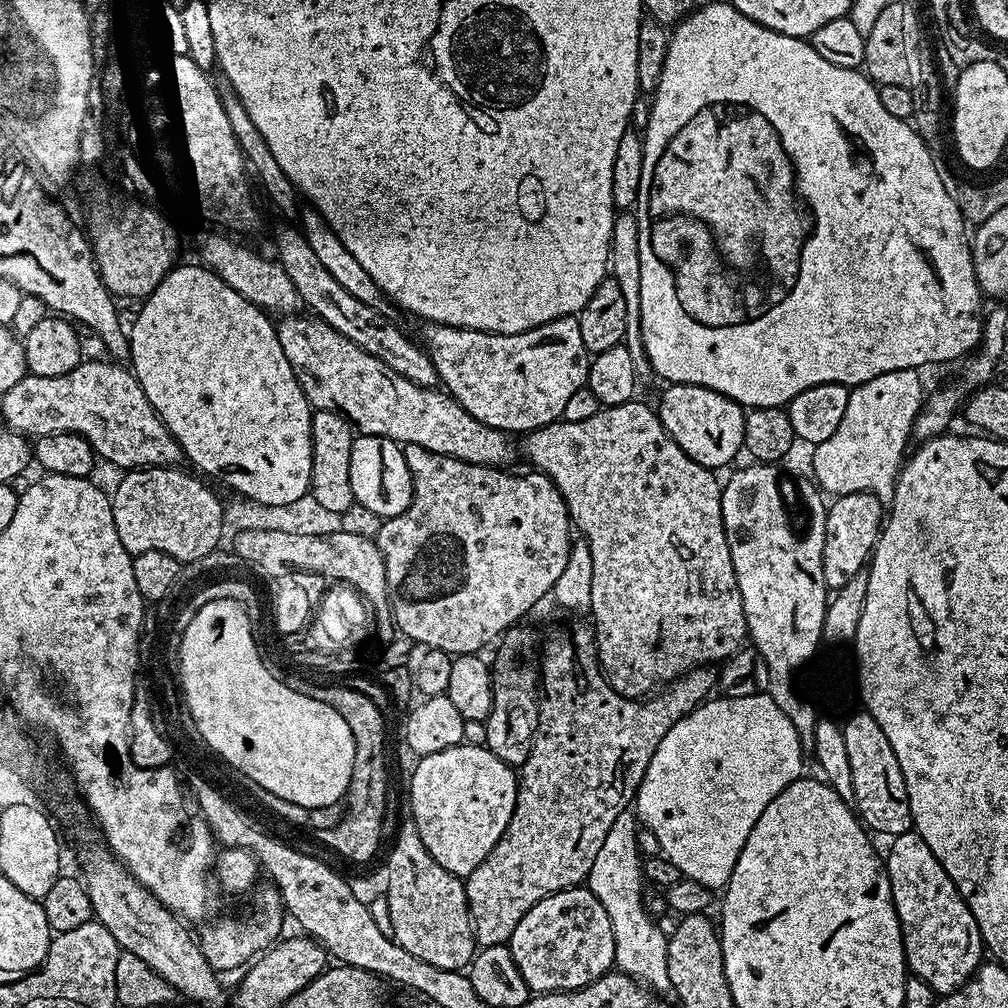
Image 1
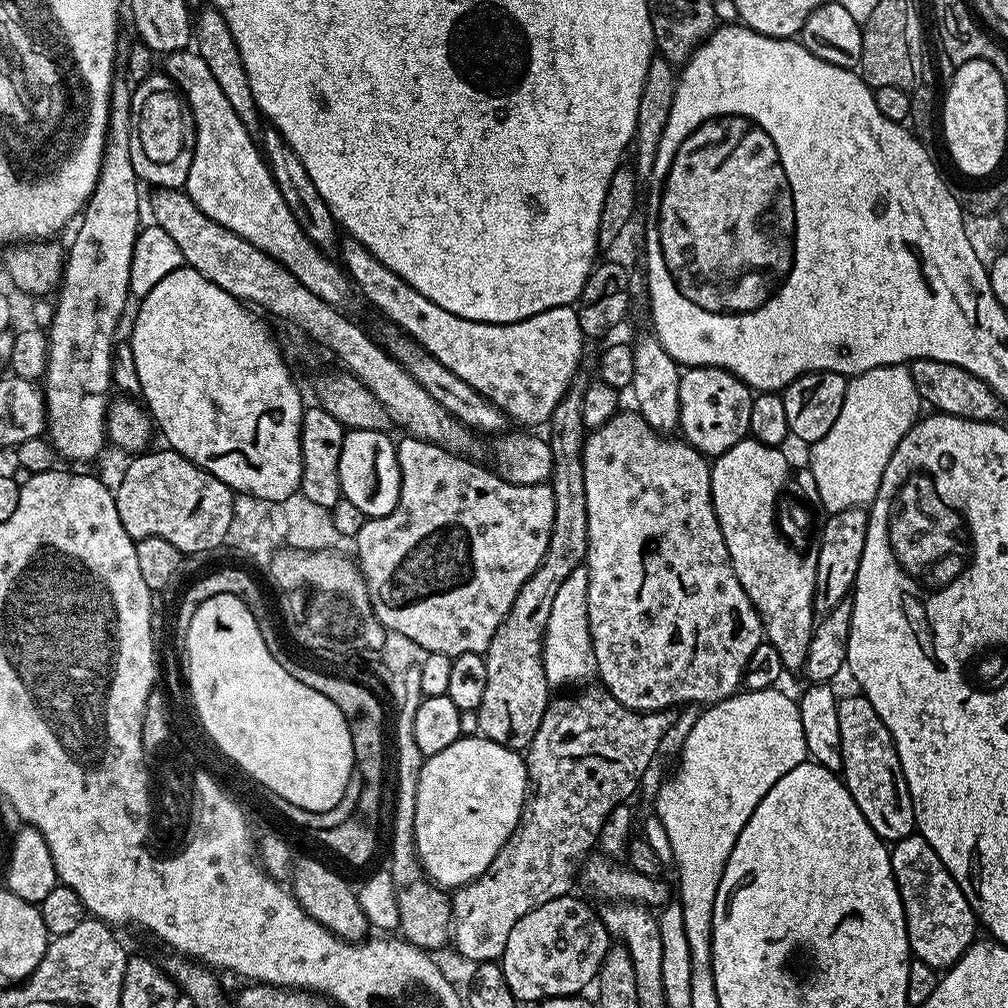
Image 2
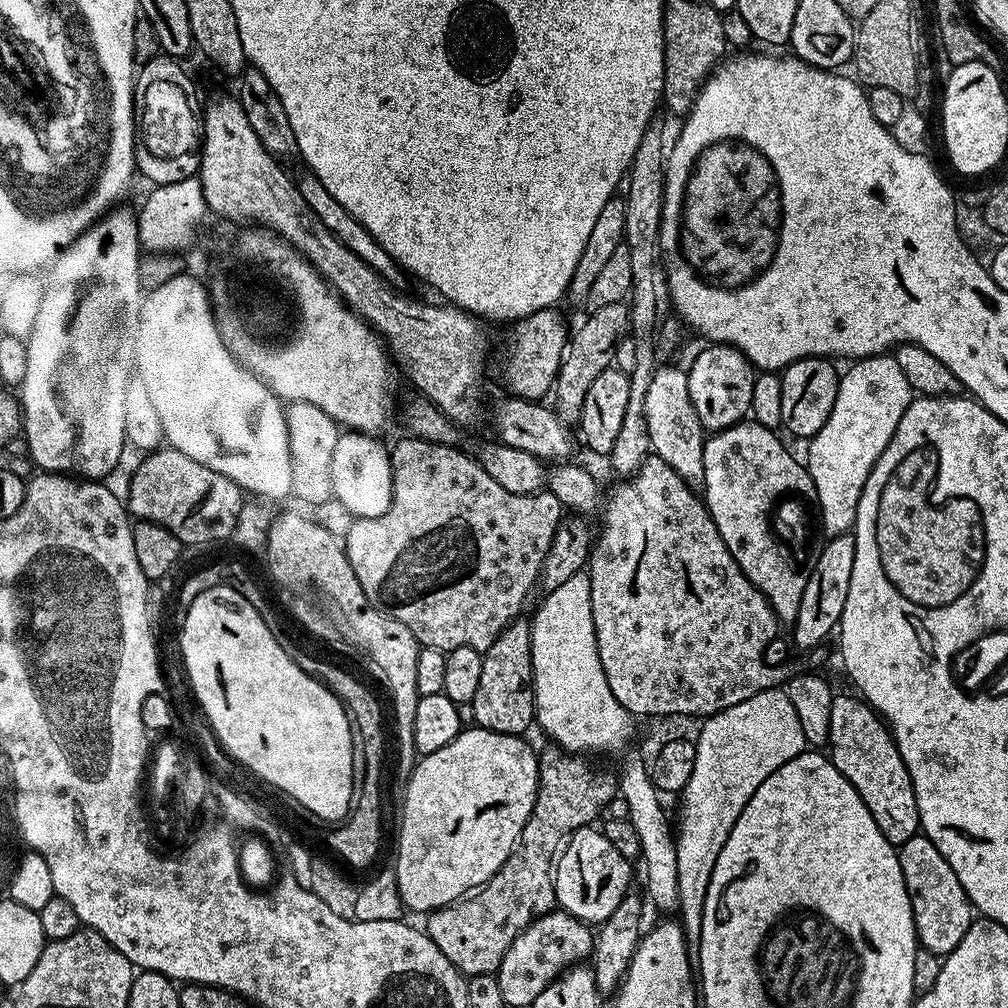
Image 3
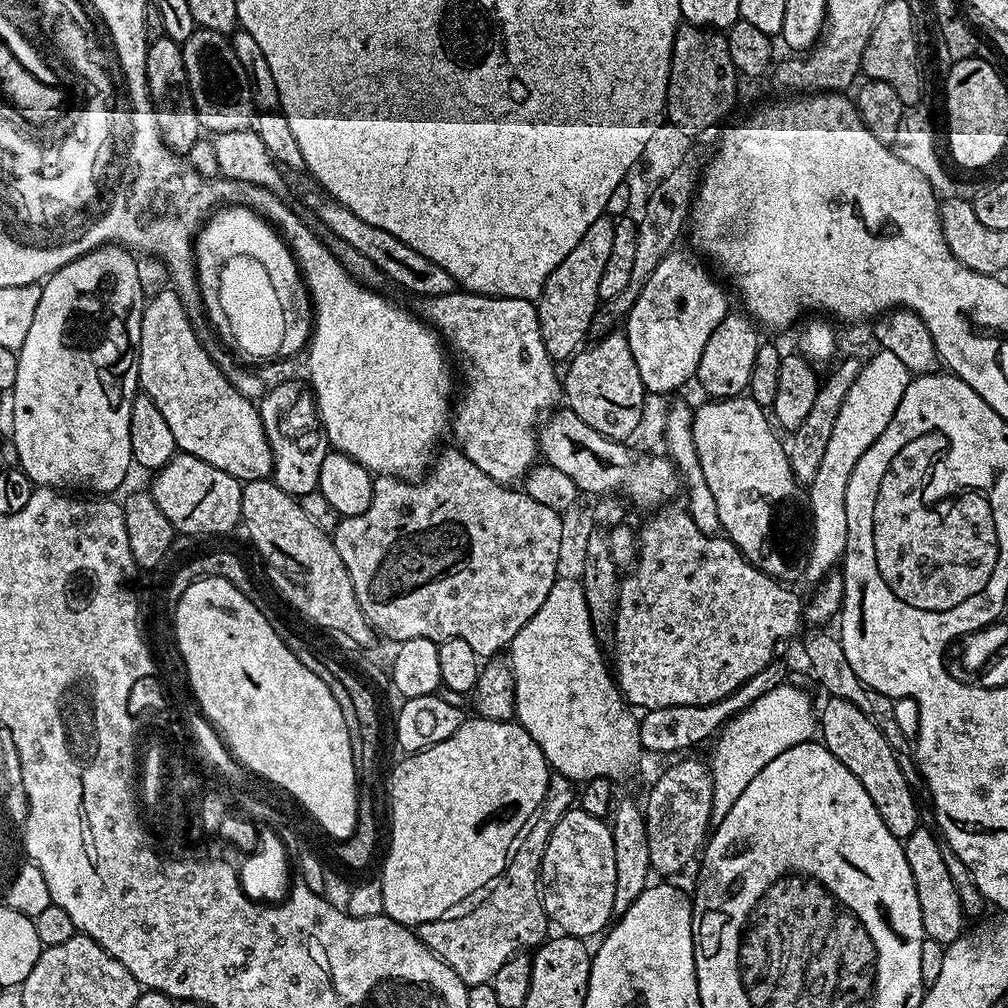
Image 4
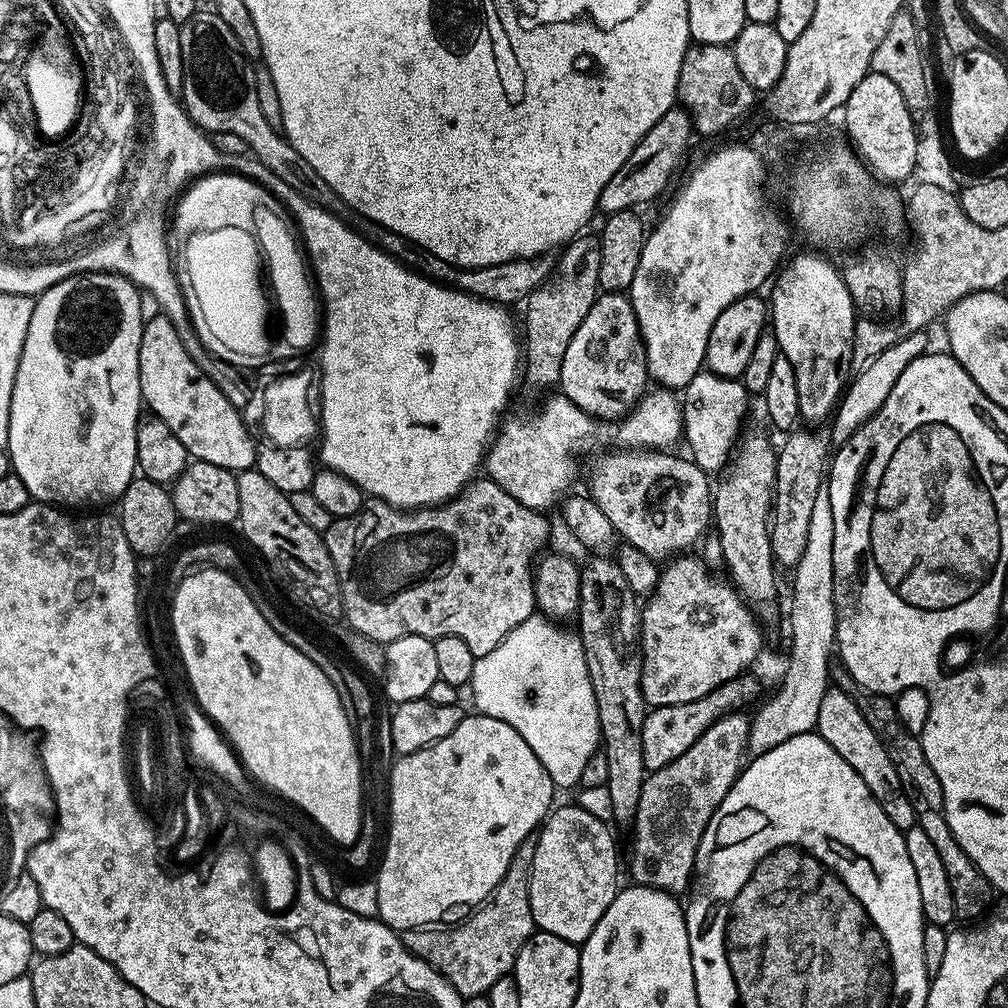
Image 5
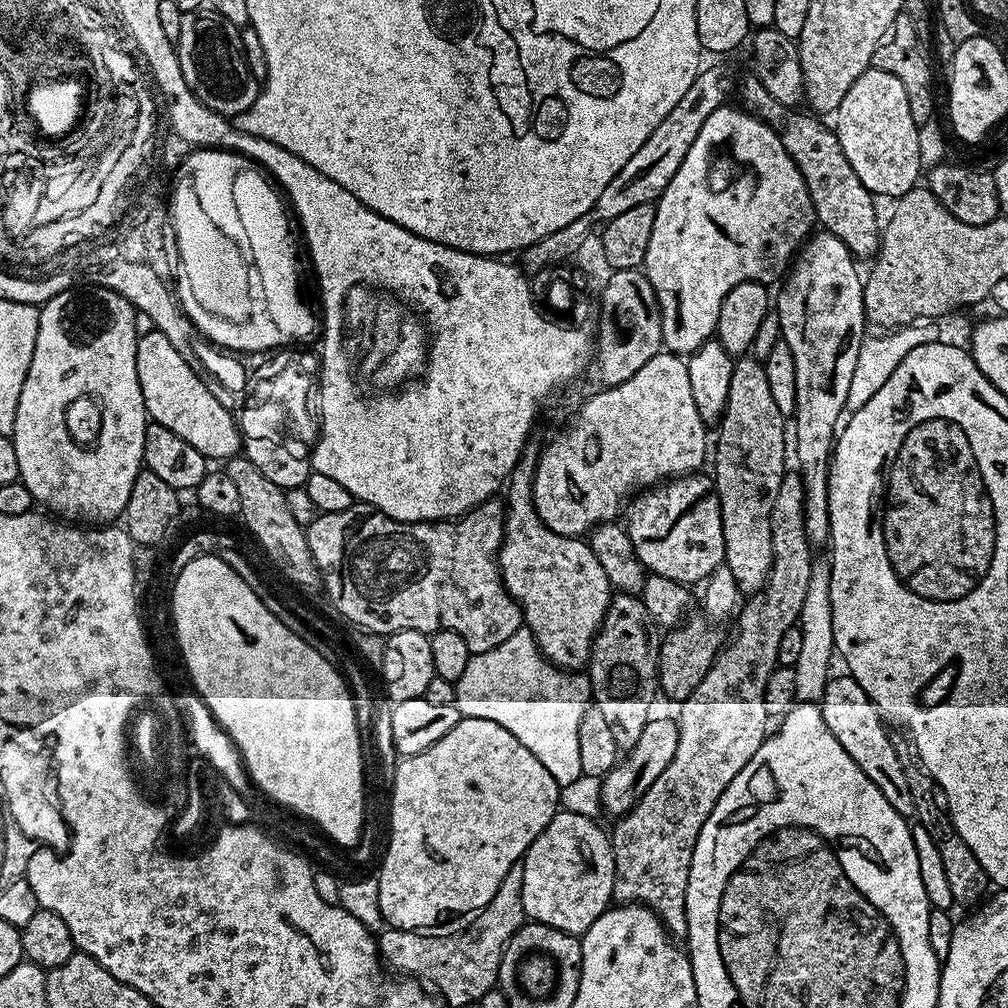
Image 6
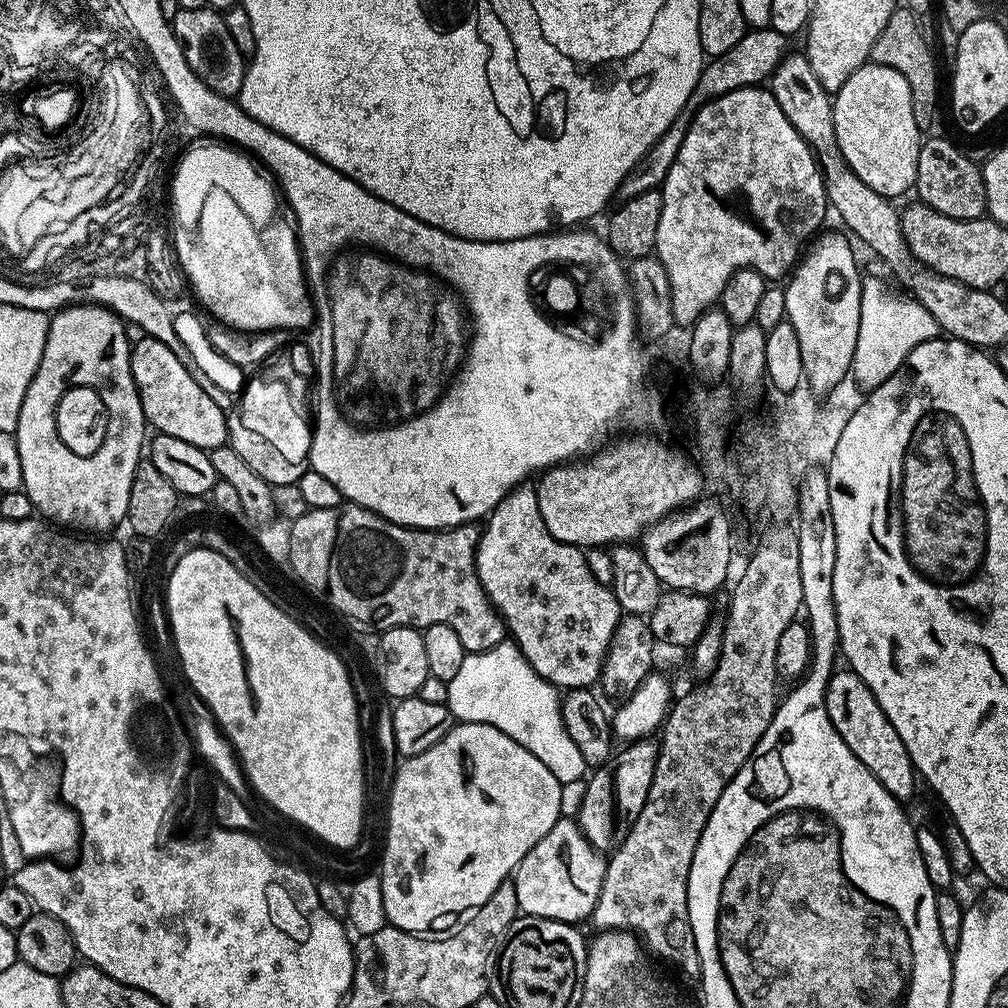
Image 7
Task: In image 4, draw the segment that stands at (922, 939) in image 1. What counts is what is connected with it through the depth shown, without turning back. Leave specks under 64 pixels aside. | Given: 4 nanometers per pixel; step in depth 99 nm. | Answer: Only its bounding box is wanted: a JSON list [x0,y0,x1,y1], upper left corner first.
[903,826,966,946]

